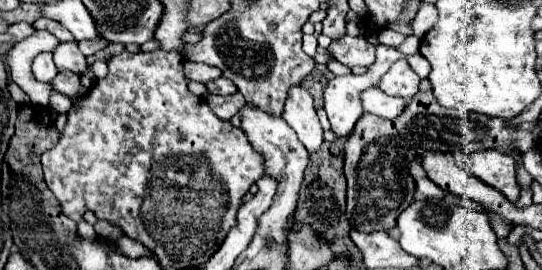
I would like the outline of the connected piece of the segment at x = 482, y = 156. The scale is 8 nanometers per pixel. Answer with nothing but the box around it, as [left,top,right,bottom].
[462,150,520,202]

